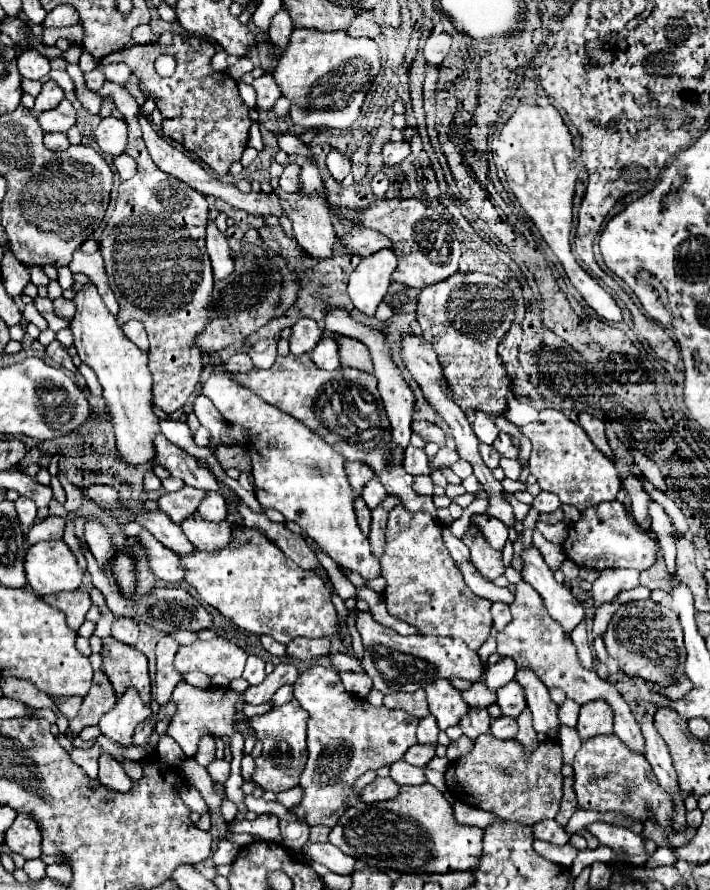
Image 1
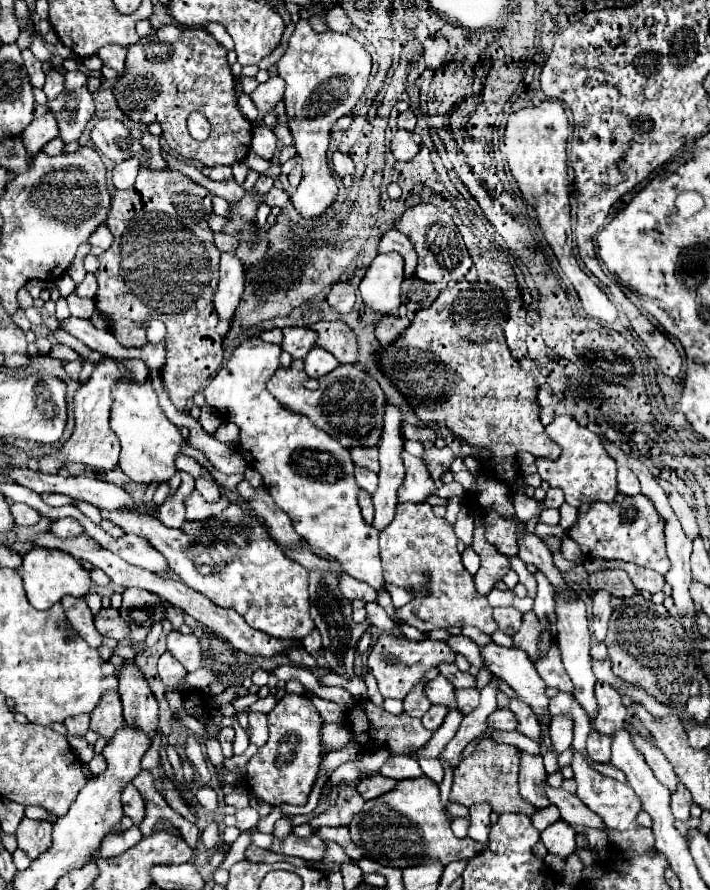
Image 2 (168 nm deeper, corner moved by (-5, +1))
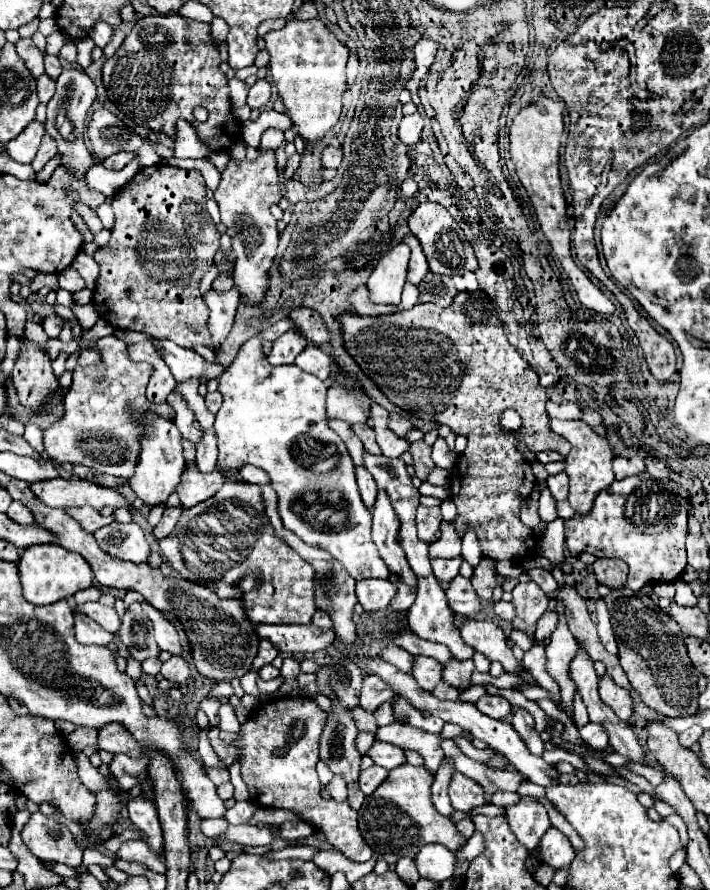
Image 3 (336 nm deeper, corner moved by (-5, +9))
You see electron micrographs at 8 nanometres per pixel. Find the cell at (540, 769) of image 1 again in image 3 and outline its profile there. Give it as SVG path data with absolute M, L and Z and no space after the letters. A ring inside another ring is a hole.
M453 773L449 783L449 797L457 811L471 811L475 807L485 805L481 787L461 773Z

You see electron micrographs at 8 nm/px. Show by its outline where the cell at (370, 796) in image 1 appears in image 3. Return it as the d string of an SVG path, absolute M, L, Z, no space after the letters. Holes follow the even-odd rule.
M373 765L369 769L363 769L361 775L359 775L359 787L365 795L371 795L387 777L387 769L379 767L379 765Z

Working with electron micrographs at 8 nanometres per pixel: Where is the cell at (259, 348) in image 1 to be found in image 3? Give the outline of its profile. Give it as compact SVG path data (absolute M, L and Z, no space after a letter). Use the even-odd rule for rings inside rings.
M253 337L241 345L237 359L217 381L219 391L223 395L223 405L215 419L215 431L219 441L217 465L221 469L243 469L245 465L255 465L263 469L271 477L271 485L277 491L279 515L283 519L283 525L291 533L295 533L301 541L305 541L311 547L329 551L355 581L389 579L389 569L379 557L375 543L371 541L371 511L361 501L355 481L355 465L341 437L335 435L327 425L325 383L311 373L309 379L303 379L303 371L297 365L269 365L265 355L261 353L259 337ZM327 457L337 457L337 465L323 475L311 473L311 465Z

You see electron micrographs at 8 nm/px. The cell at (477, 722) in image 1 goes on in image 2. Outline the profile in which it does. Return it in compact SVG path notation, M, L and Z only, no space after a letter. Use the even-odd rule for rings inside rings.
M457 689L457 703L459 703L459 711L463 715L471 713L477 705L479 705L479 689Z

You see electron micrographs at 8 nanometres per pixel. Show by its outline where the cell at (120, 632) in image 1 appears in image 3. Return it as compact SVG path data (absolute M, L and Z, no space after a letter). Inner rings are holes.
M83 603L83 605L75 607L75 613L83 613L87 617L91 617L93 621L97 621L109 633L117 633L119 631L121 619L119 619L119 615L115 613L113 607L105 607L101 603Z

